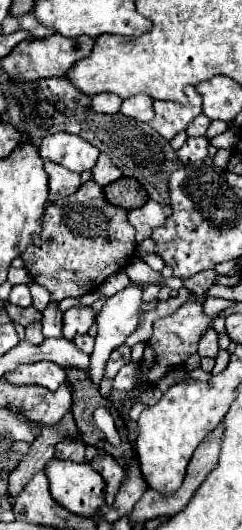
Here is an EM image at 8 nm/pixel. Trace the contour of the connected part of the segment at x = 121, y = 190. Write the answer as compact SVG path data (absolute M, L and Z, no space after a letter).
M121 177L115 183L107 185L105 189L107 201L111 201L117 207L123 207L127 211L143 207L149 201L149 195L145 187L135 177Z

